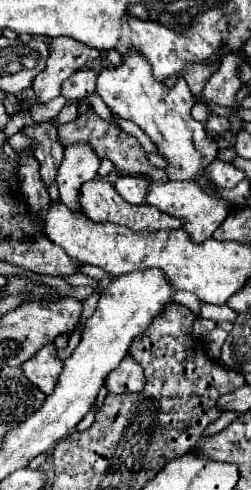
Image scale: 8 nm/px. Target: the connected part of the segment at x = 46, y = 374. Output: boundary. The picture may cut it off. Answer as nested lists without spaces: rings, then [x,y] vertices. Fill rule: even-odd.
[[[54,344],[44,346],[42,350],[36,352],[34,358],[30,358],[28,362],[22,364],[26,378],[38,386],[44,394],[52,394],[60,370],[62,370],[62,360],[58,358],[58,350]]]

